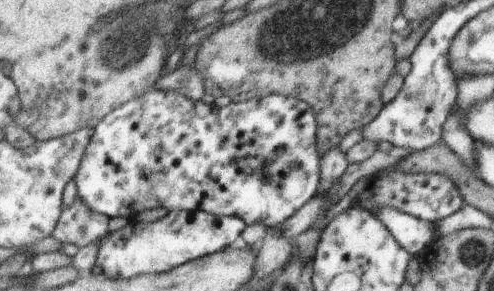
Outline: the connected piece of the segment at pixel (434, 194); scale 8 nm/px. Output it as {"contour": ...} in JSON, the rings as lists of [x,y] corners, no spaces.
{"contour":[[[391,168],[386,171],[385,177],[371,175],[369,181],[365,183],[365,188],[354,198],[353,203],[359,204],[366,210],[395,208],[433,224],[453,215],[458,209],[461,209],[465,201],[454,181],[442,173],[404,172]]]}

